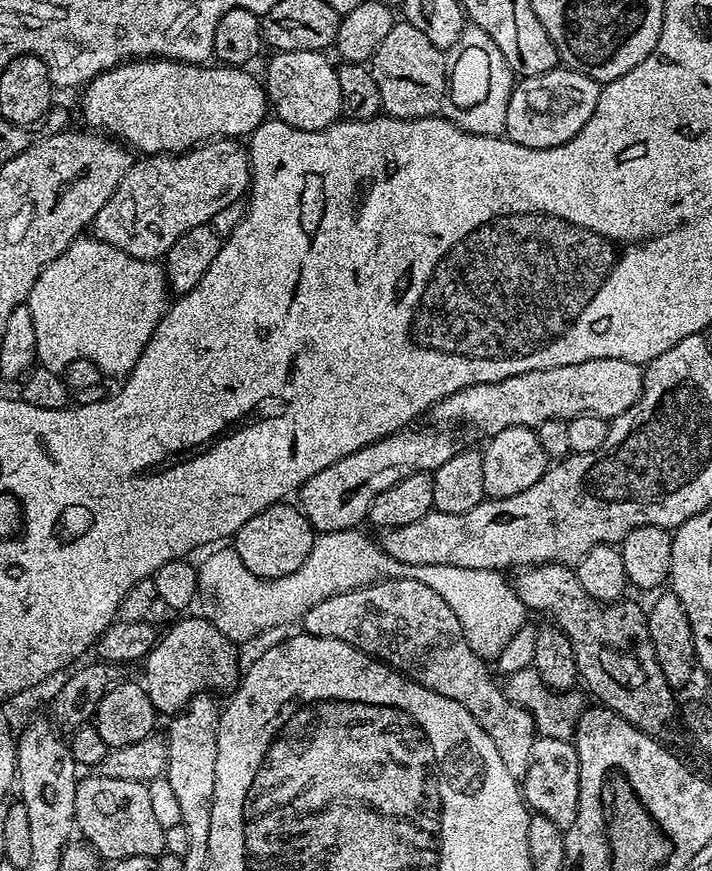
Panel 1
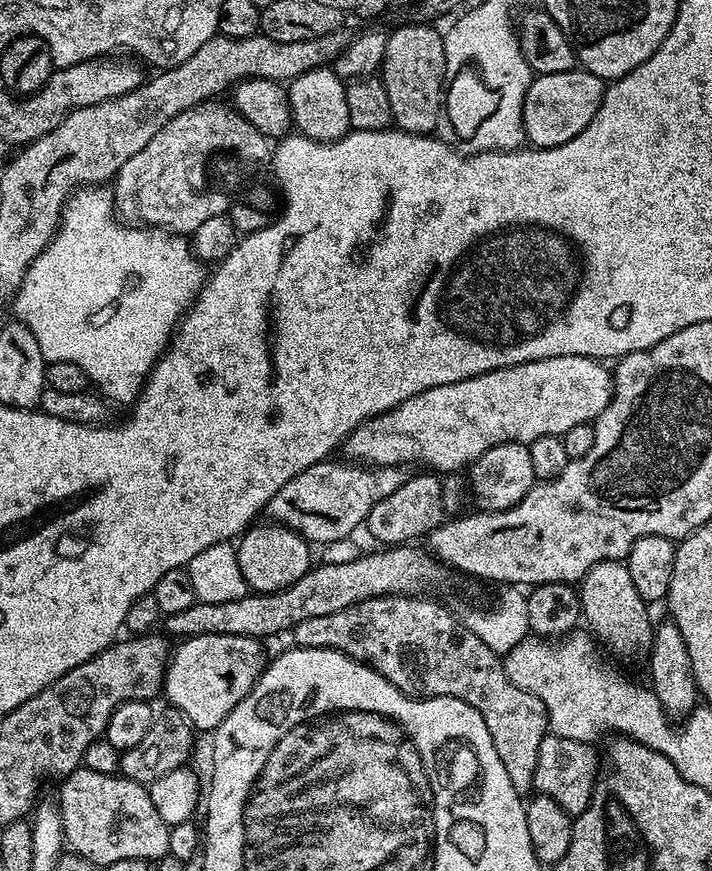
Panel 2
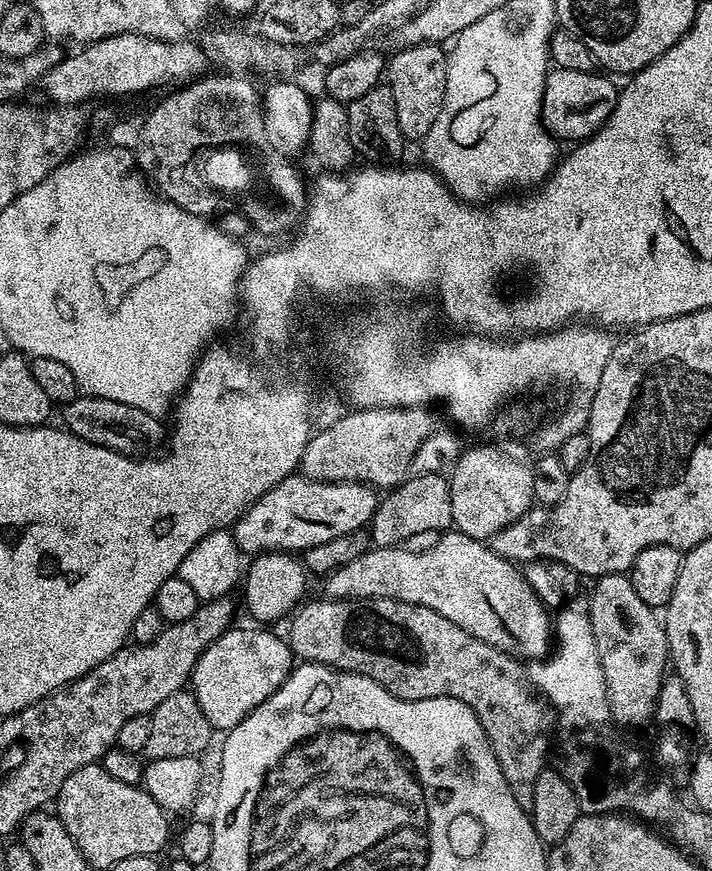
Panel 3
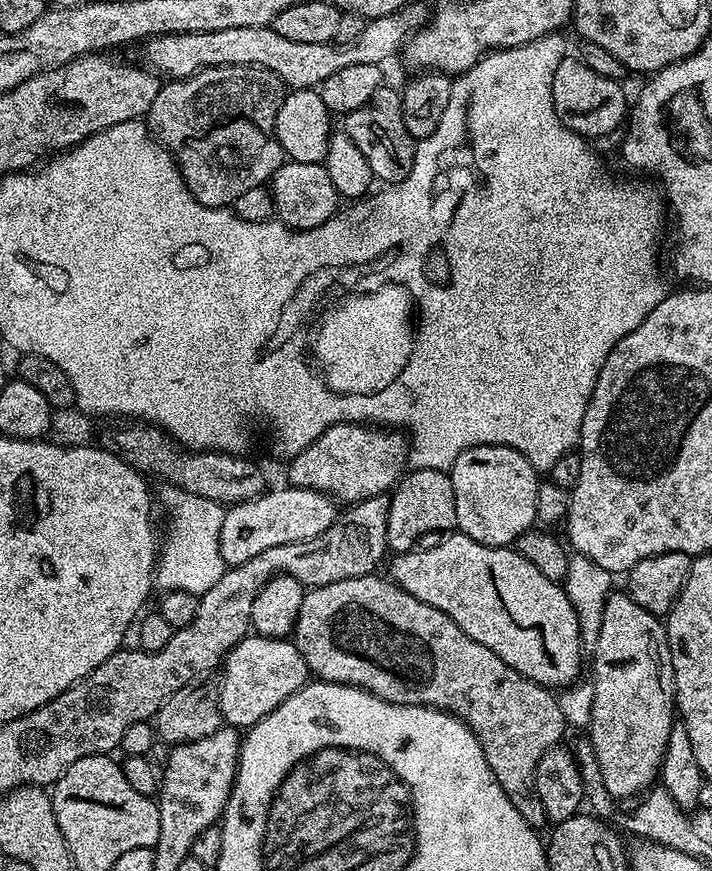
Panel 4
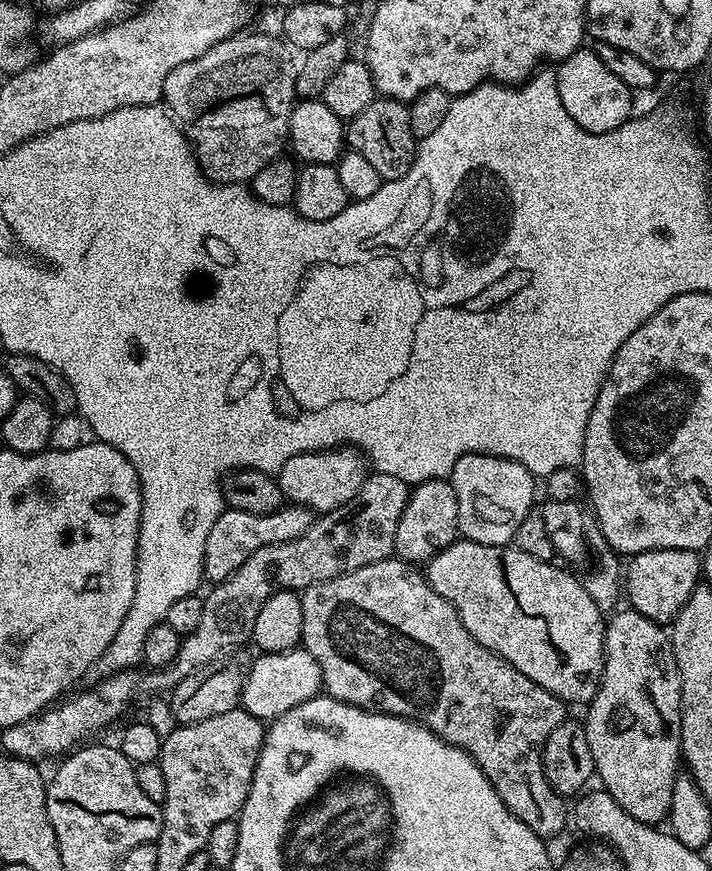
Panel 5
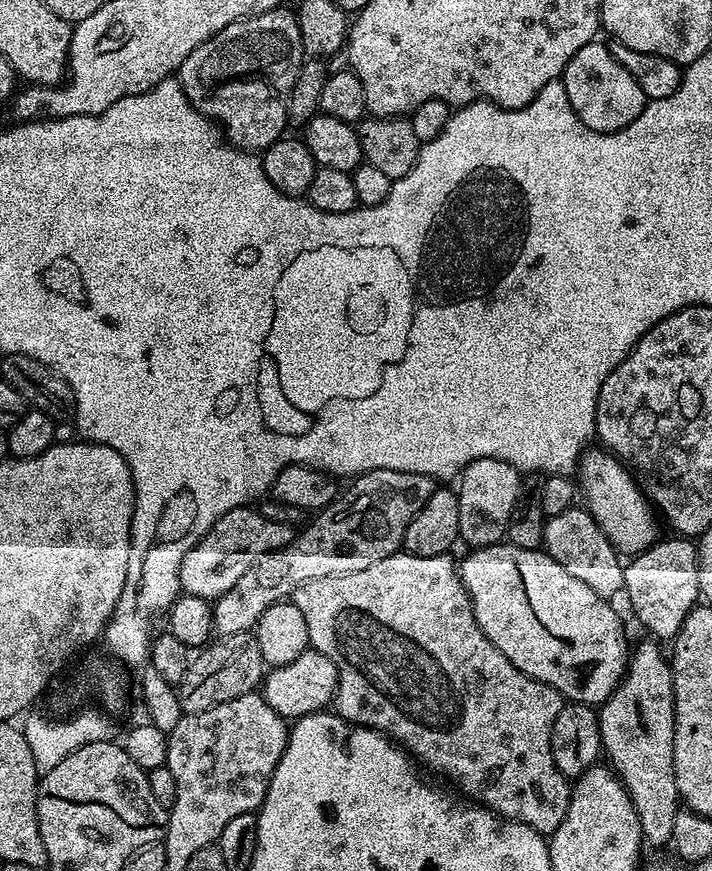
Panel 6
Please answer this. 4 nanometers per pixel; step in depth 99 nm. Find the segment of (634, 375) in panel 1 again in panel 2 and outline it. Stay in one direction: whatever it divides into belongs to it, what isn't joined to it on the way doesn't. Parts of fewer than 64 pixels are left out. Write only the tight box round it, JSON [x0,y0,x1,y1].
[342,356,614,474]

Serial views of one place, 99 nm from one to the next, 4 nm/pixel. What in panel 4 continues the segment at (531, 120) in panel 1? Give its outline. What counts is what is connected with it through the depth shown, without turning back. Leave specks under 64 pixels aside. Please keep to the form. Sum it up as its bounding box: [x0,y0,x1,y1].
[554,58,630,136]

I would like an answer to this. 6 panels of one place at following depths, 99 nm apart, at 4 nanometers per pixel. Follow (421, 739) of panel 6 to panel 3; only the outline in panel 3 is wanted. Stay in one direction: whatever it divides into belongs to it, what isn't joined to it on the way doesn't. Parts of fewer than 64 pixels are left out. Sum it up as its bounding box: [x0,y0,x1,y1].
[286,599,557,809]

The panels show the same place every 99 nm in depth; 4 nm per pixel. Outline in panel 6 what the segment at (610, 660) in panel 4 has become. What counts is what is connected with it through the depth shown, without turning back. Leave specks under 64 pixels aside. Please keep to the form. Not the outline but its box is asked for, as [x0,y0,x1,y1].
[599,638,680,848]

